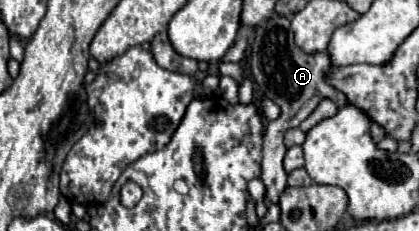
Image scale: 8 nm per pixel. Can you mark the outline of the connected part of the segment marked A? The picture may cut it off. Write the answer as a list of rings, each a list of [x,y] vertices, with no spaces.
[[[270,16],[264,26],[260,24],[256,30],[256,38],[252,44],[252,56],[250,56],[250,72],[254,76],[254,82],[258,84],[258,90],[264,98],[276,102],[280,106],[280,116],[278,120],[270,122],[266,126],[266,134],[264,134],[264,158],[262,158],[262,182],[266,186],[266,198],[270,202],[278,202],[280,194],[286,188],[286,170],[282,168],[282,158],[286,154],[286,146],[284,146],[284,132],[290,128],[300,126],[310,114],[312,110],[318,106],[318,102],[322,98],[330,98],[334,100],[338,106],[346,106],[348,100],[344,98],[344,94],[340,94],[338,90],[334,90],[332,86],[328,86],[324,82],[324,74],[330,68],[330,56],[326,52],[302,52],[302,48],[298,48],[294,44],[294,34],[290,28],[290,20],[286,16]]]

